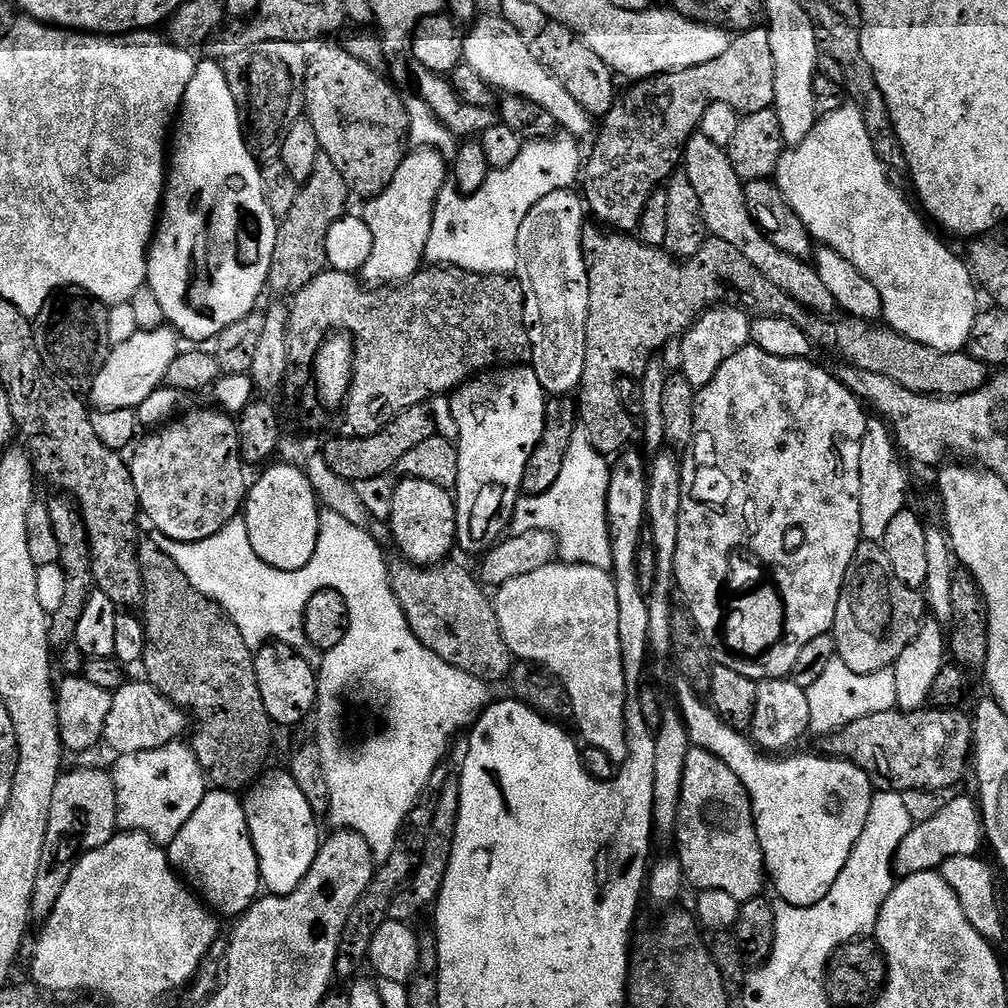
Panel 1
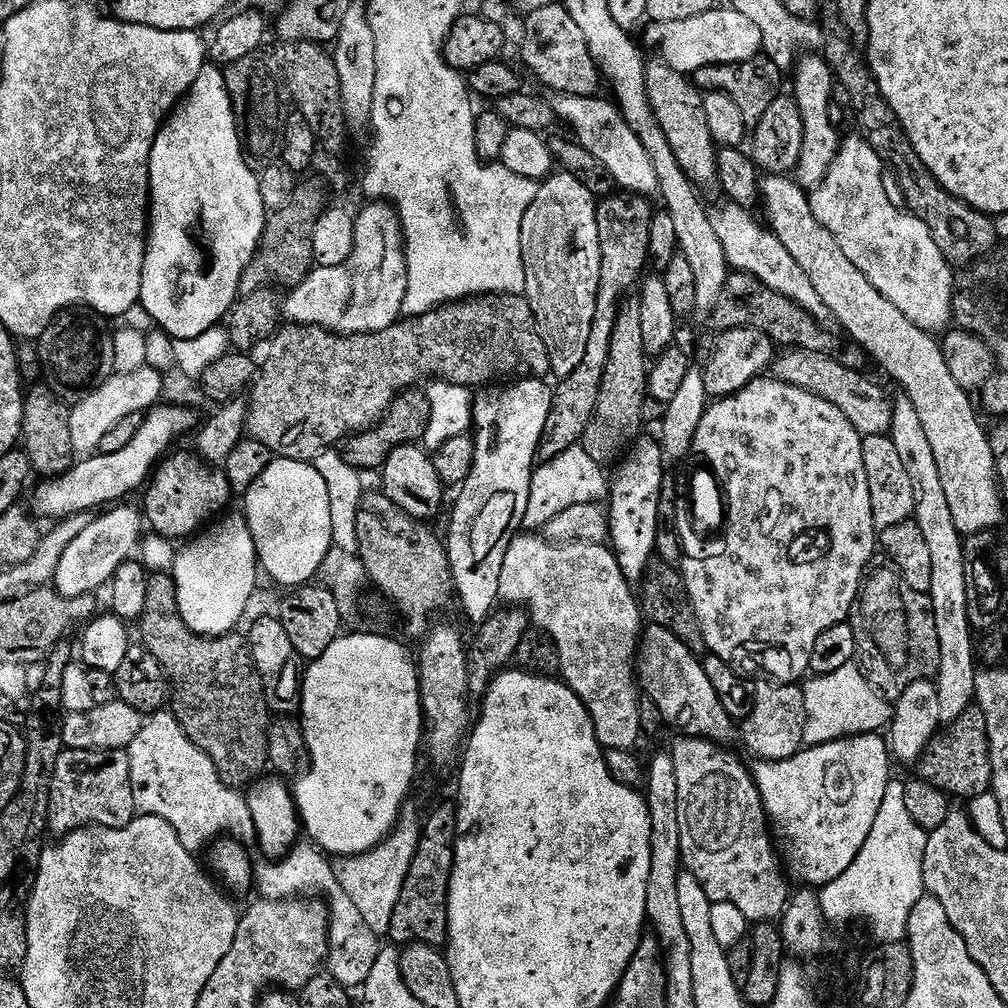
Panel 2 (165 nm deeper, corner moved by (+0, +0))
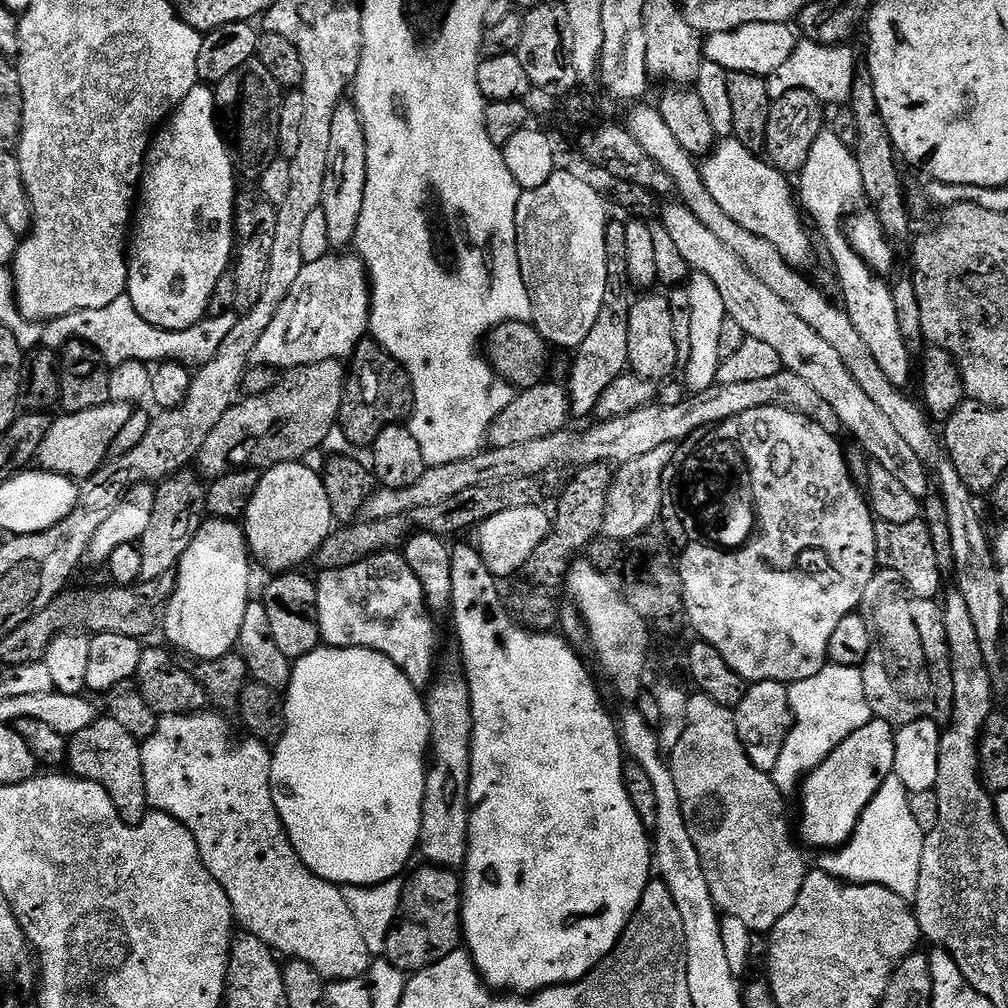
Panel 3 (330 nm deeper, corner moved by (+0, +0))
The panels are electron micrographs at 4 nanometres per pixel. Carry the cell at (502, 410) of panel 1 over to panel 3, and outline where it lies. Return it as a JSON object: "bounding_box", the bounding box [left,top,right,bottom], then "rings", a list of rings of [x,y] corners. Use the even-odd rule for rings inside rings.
{"bounding_box":[450,544,654,994],"rings":[[[460,544],[452,548],[452,607],[450,609],[450,616],[456,619],[456,636],[460,639],[460,652],[464,655],[462,671],[468,678],[468,689],[470,690],[470,698],[472,699],[472,772],[469,774],[468,792],[468,852],[465,854],[465,862],[462,867],[460,923],[462,925],[462,940],[466,945],[466,950],[472,955],[476,969],[479,970],[480,976],[489,988],[500,994],[535,994],[544,988],[554,988],[557,984],[572,984],[575,980],[581,980],[590,969],[597,968],[600,965],[602,958],[606,958],[610,954],[610,950],[614,950],[614,946],[618,942],[620,935],[626,930],[626,926],[630,922],[634,910],[638,910],[638,902],[642,902],[642,894],[646,890],[649,880],[653,879],[654,853],[650,843],[649,829],[644,828],[638,818],[638,814],[634,814],[634,806],[630,806],[630,798],[626,794],[626,786],[622,782],[622,770],[624,769],[626,757],[623,748],[620,747],[620,734],[617,721],[614,719],[614,716],[611,716],[604,709],[604,704],[600,701],[600,694],[592,682],[592,676],[588,673],[587,666],[580,661],[579,654],[562,637],[556,636],[557,634],[527,632],[525,628],[515,624],[508,617],[508,609],[505,601],[502,599],[502,592],[500,596],[499,590],[496,589],[496,584],[498,584],[497,577],[488,571],[488,567],[484,564],[484,559],[480,556],[479,547],[472,545],[471,548],[468,544]]]}

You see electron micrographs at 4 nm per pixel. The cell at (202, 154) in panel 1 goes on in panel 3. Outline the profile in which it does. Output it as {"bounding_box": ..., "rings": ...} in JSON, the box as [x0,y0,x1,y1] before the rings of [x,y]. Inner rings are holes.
{"bounding_box":[126,82,238,332],"rings":[[[197,82],[194,90],[182,98],[182,102],[176,107],[170,122],[155,133],[150,145],[150,154],[144,159],[144,174],[138,189],[138,207],[134,212],[134,231],[130,236],[130,263],[128,266],[128,287],[126,295],[132,301],[135,310],[148,323],[155,327],[166,329],[166,331],[182,332],[187,327],[194,326],[199,320],[206,316],[210,294],[214,294],[214,286],[229,271],[234,260],[234,249],[236,246],[236,198],[238,195],[238,173],[232,167],[232,159],[228,153],[228,147],[224,144],[224,138],[218,123],[218,109],[216,107],[216,94],[209,85]]]}

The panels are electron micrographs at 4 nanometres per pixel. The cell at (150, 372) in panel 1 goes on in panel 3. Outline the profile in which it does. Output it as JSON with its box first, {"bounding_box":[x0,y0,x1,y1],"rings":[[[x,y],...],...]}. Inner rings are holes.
{"bounding_box":[39,400,133,482],"rings":[[[113,400],[102,406],[94,406],[94,410],[57,415],[50,426],[50,434],[46,434],[40,447],[39,467],[71,476],[80,482],[87,480],[104,467],[109,459],[110,442],[114,442],[114,437],[122,431],[122,425],[130,419],[133,410],[133,405]]]}

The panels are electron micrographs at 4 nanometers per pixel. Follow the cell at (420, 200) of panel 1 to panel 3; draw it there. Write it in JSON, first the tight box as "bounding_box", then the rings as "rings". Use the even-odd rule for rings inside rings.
{"bounding_box":[252,254,372,370],"rings":[[[336,254],[322,257],[318,262],[304,265],[302,274],[298,274],[290,294],[286,294],[286,302],[274,314],[274,322],[262,338],[258,338],[258,346],[252,351],[252,364],[265,364],[277,370],[287,370],[306,366],[314,362],[327,360],[347,361],[355,352],[361,340],[369,331],[368,316],[372,312],[372,290],[368,279],[368,269],[359,255],[344,256],[339,260]]]}

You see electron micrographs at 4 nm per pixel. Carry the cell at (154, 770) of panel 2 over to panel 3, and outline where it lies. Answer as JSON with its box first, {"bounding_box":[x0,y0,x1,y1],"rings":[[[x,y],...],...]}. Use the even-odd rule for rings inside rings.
{"bounding_box":[142,710,374,981],"rings":[[[216,710],[193,712],[190,716],[162,716],[156,728],[143,741],[142,774],[149,809],[165,812],[194,834],[198,854],[210,874],[226,890],[235,923],[249,936],[257,936],[273,952],[284,958],[312,964],[325,981],[358,980],[368,975],[374,959],[366,950],[362,930],[346,906],[343,891],[337,885],[314,874],[298,858],[274,806],[270,770],[272,752],[262,740],[235,740],[228,733],[221,713]]]}

